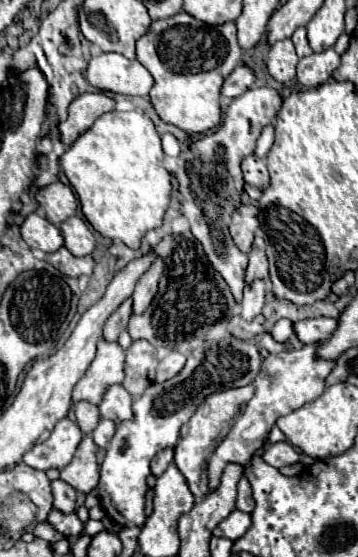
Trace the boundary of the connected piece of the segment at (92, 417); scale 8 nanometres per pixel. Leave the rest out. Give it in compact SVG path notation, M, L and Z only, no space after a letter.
M78 402L76 406L76 420L78 420L78 426L84 434L90 434L98 422L100 422L100 414L98 414L98 406L90 404L90 402Z

